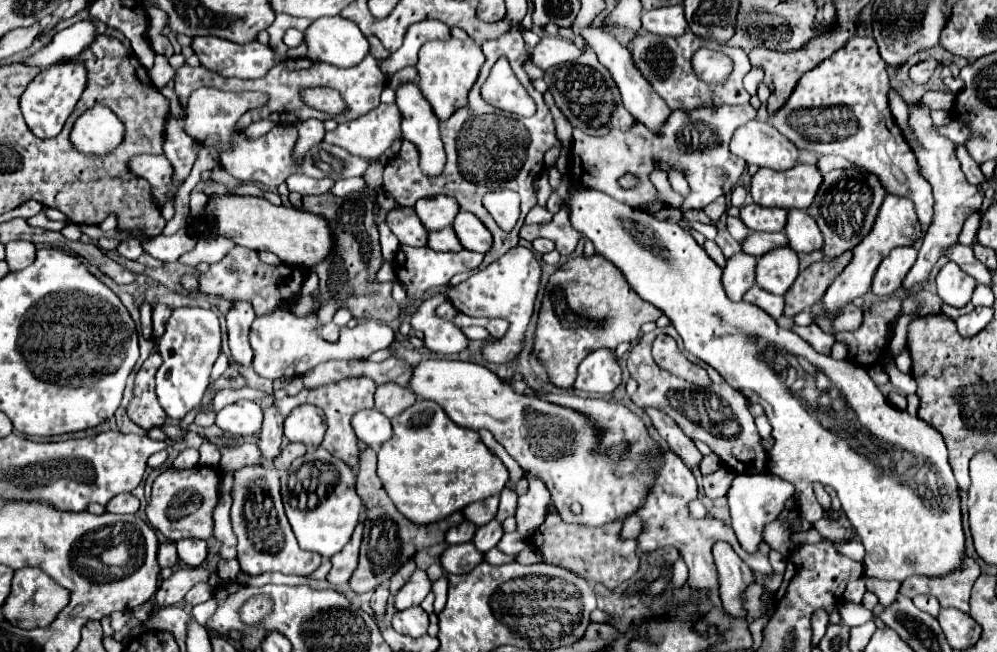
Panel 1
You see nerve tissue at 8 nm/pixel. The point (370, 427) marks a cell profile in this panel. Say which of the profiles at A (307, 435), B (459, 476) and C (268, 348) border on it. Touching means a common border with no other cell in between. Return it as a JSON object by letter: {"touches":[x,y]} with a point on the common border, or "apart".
{"A":"apart","B":{"touches":[390,436]},"C":"apart"}

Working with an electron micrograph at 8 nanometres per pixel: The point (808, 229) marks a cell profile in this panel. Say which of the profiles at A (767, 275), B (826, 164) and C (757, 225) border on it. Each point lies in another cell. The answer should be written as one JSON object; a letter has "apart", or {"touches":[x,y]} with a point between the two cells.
{"A":{"touches":[792,249]},"B":{"touches":[818,227]},"C":{"touches":[786,220]}}

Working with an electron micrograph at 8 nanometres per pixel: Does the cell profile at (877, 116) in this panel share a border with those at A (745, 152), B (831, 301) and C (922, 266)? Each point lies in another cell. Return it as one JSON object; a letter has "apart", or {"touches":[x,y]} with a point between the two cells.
{"A":{"touches":[783,135]},"B":{"touches":[912,203]},"C":{"touches":[926,181]}}

